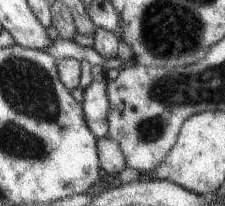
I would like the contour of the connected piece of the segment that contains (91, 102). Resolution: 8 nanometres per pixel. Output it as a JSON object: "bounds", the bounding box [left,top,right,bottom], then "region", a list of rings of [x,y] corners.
{"bounds":[81,78,110,137],"region":[[[95,78],[84,90],[81,103],[87,127],[95,134],[95,137],[107,136],[107,115],[110,113],[110,101],[107,97],[106,79]]]}

